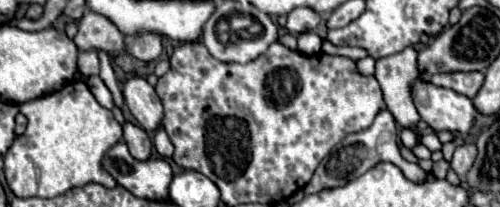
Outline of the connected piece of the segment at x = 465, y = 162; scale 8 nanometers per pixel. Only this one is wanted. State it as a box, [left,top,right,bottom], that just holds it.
[450,144,476,178]

